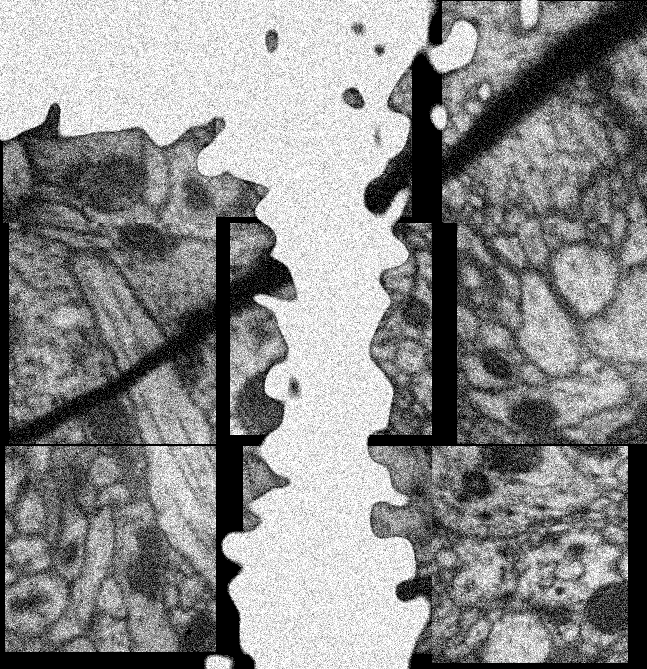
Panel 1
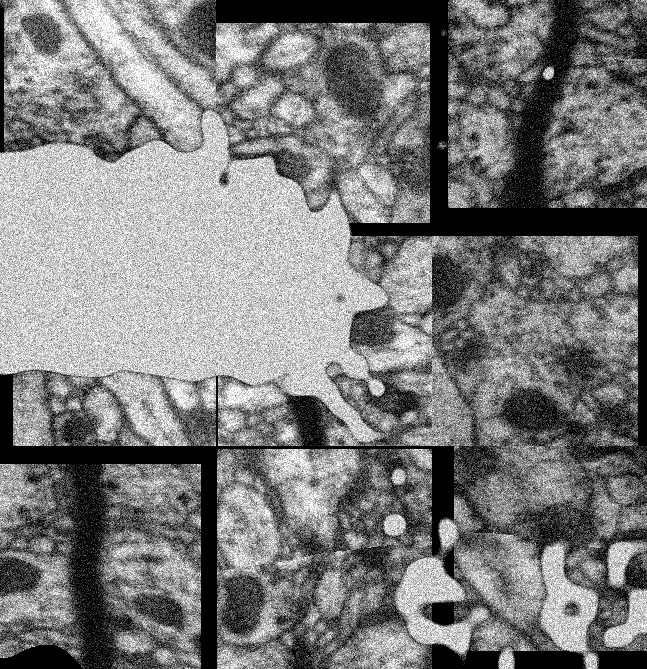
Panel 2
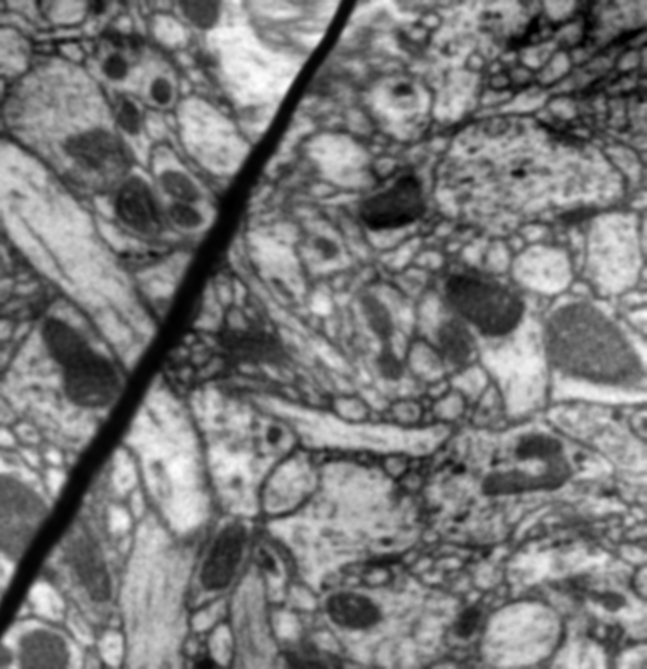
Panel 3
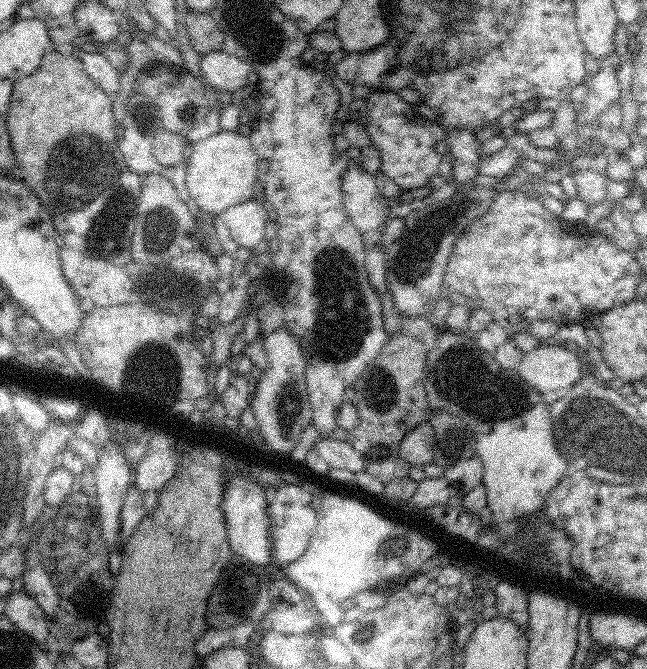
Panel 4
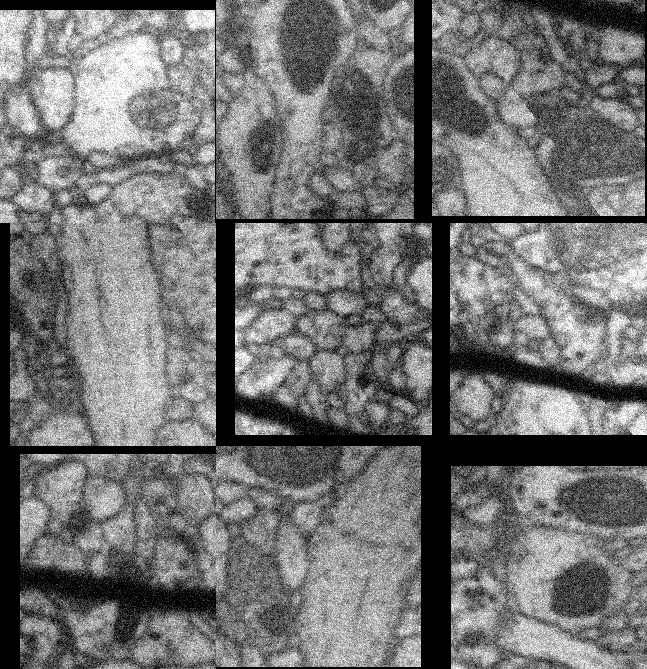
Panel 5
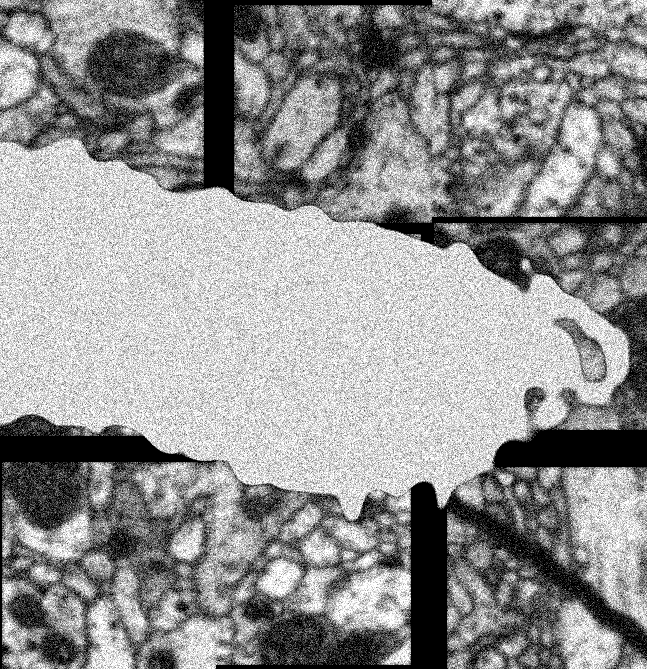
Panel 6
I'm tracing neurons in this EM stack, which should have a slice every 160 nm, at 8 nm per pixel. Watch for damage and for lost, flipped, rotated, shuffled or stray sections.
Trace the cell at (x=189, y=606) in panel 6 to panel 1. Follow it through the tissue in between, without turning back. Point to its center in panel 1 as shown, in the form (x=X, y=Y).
(x=109, y=598)

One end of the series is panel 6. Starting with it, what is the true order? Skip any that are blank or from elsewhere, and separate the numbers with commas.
6, 5, 4, 3, 2, 1

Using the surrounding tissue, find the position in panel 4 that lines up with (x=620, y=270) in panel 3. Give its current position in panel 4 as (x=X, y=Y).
(x=630, y=367)

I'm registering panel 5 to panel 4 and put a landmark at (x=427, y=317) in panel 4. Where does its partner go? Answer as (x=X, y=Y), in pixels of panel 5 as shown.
(x=398, y=44)

